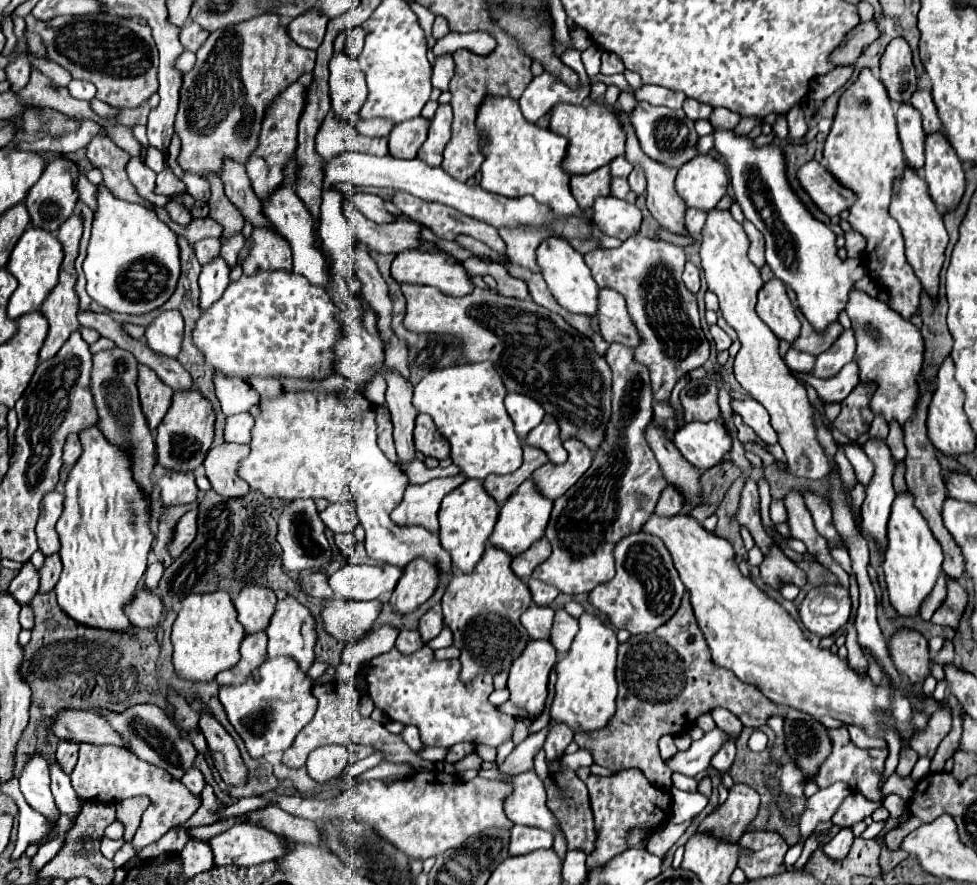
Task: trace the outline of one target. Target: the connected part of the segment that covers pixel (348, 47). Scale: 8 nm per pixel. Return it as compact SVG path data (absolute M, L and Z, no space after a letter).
M351 28L349 32L347 32L347 40L345 40L345 52L353 58L353 60L357 60L357 56L359 56L359 52L361 52L361 48L363 48L363 28Z

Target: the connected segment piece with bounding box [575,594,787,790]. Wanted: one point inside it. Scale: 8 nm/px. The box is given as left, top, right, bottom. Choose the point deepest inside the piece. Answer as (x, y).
(666, 681)

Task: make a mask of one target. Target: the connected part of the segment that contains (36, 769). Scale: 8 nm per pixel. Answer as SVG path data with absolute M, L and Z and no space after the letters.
M33 754L23 768L19 776L21 792L25 796L25 802L39 814L43 814L49 820L49 834L55 830L59 820L59 810L53 802L51 794L51 778L49 778L49 766L47 760L43 760L39 754Z

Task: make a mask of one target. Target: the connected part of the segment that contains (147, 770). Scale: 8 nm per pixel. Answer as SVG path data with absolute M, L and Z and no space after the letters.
M80 744L78 760L70 775L73 789L83 800L101 800L101 802L121 802L139 794L147 794L151 804L144 812L135 836L133 846L143 848L157 842L171 828L187 822L199 808L197 798L185 790L185 786L175 780L167 770L161 770L149 762L139 760L129 750L117 750L117 746L95 746Z

